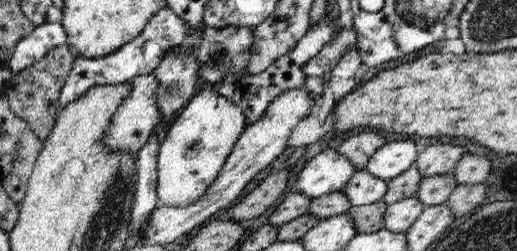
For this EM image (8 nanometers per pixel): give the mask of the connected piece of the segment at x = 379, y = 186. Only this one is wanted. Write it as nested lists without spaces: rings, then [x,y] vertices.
[[[365,169],[356,171],[340,191],[347,194],[352,206],[363,206],[381,201],[387,193],[387,184]]]

